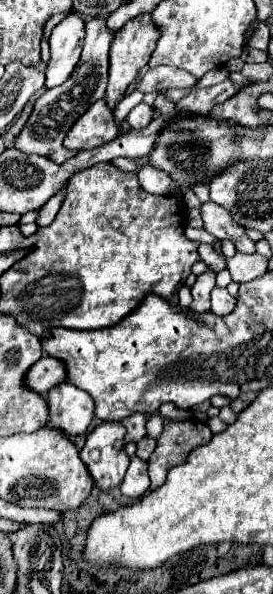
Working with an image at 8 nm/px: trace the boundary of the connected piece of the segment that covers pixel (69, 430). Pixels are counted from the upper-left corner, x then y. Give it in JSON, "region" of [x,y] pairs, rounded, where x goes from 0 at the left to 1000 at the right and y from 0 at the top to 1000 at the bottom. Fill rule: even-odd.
{"region":[[[234,643],[190,653],[168,667],[176,677],[176,717],[205,717],[242,734],[308,731],[344,704],[344,677],[278,650]]]}

